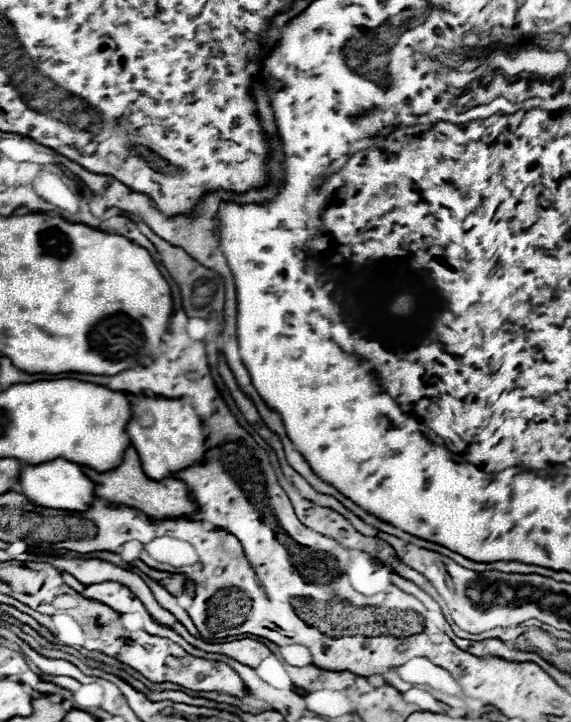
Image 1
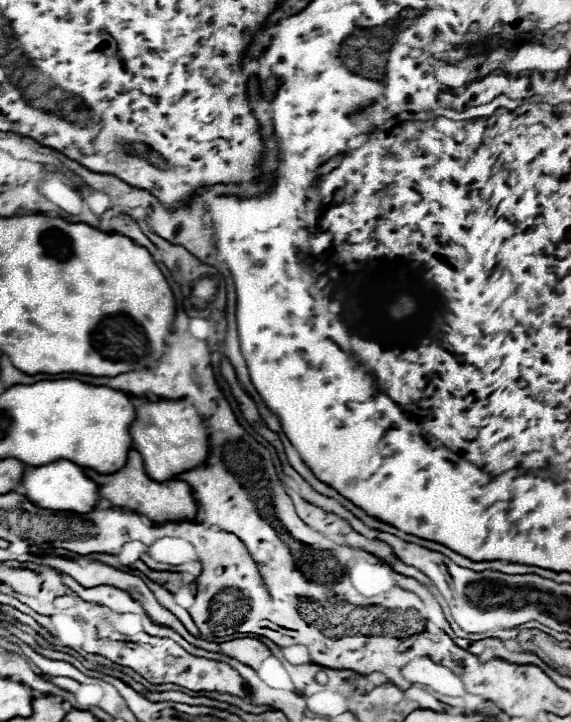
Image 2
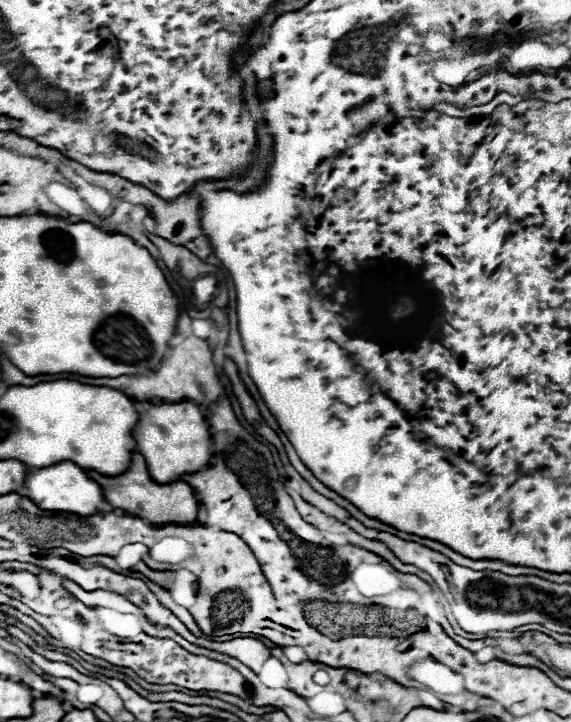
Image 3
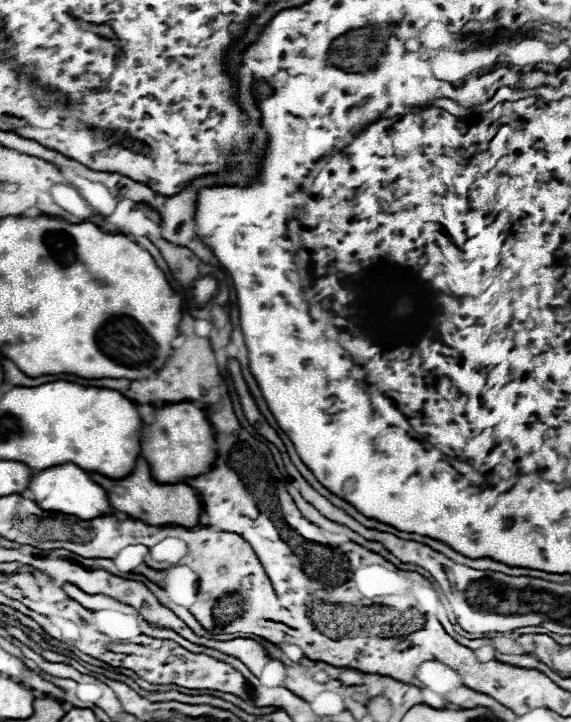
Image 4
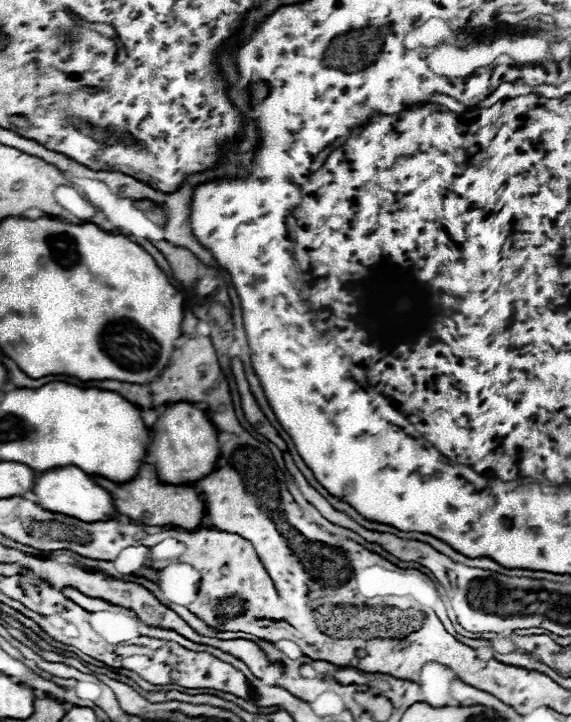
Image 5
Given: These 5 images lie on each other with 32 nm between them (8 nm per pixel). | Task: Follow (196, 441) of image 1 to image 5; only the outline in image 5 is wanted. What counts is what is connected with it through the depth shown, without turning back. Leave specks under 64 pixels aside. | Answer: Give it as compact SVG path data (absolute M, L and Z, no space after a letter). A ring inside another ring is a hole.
M188 402L170 404L160 414L154 430L150 430L154 442L148 450L148 456L154 460L158 478L168 484L192 486L200 478L208 476L216 468L216 462L220 458L220 444L214 432L216 432L214 424L206 413L198 410L194 404Z

